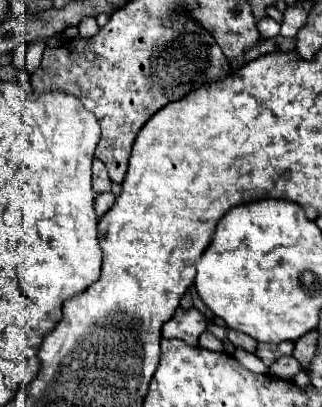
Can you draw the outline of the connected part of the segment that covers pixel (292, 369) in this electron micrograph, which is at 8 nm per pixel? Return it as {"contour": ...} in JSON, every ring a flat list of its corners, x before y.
{"contour":[[282,356,270,366,270,374,276,378,284,378,284,380,292,380,300,370,302,368,298,360,294,360,294,356]]}

